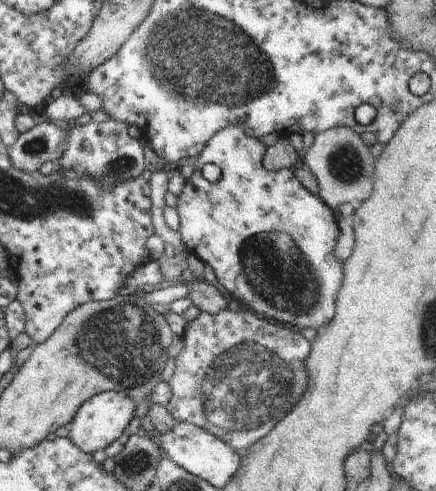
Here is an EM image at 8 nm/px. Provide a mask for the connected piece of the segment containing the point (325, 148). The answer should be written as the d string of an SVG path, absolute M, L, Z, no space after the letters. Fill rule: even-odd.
M337 127L326 130L314 136L314 144L308 148L304 155L306 166L316 176L319 185L319 198L333 211L339 210L340 205L350 203L354 209L360 202L370 198L373 188L374 162L375 158L370 154L370 147L364 145L360 135L354 133L350 128Z

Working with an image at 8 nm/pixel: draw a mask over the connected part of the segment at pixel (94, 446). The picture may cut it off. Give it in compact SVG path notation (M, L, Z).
M107 391L86 400L71 421L68 439L85 454L94 455L98 450L106 449L126 431L133 419L136 404L124 394Z

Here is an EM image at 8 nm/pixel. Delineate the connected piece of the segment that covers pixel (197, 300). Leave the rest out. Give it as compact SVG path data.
M194 280L188 283L188 297L201 312L216 315L227 309L229 297L219 286L212 286L205 280Z

